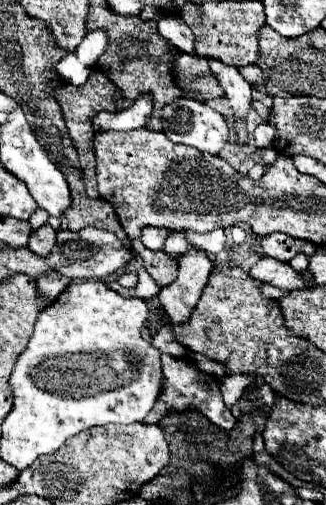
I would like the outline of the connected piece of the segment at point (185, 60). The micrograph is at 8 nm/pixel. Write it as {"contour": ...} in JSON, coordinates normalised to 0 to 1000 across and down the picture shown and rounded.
{"contour":[[[555,105],[537,121],[537,156],[543,156],[543,168],[574,176],[580,192],[604,200],[641,200],[690,184],[678,180],[666,152],[641,141],[635,113]]]}

